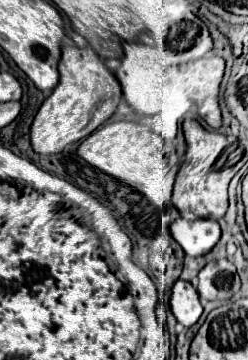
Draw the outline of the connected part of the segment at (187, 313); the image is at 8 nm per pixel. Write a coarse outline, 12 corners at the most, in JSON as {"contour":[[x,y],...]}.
{"contour":[[184,279],[174,283],[170,307],[184,327],[202,315],[198,291]]}

